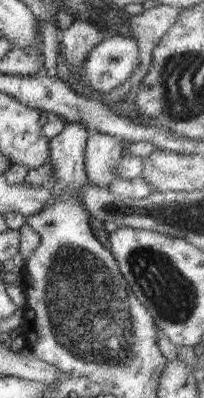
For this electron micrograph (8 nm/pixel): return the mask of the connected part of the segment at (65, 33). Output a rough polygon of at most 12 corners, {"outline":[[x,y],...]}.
{"outline":[[74,20],[59,32],[71,72],[78,73],[104,32]]}

